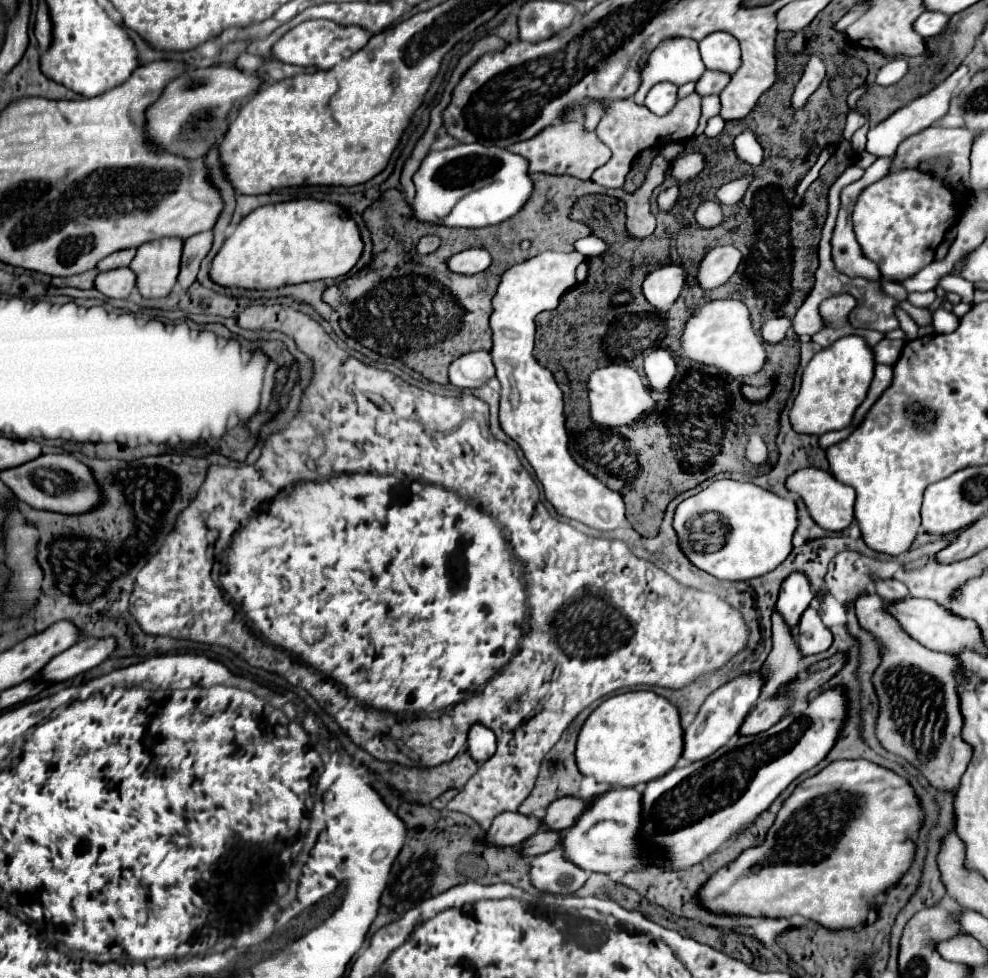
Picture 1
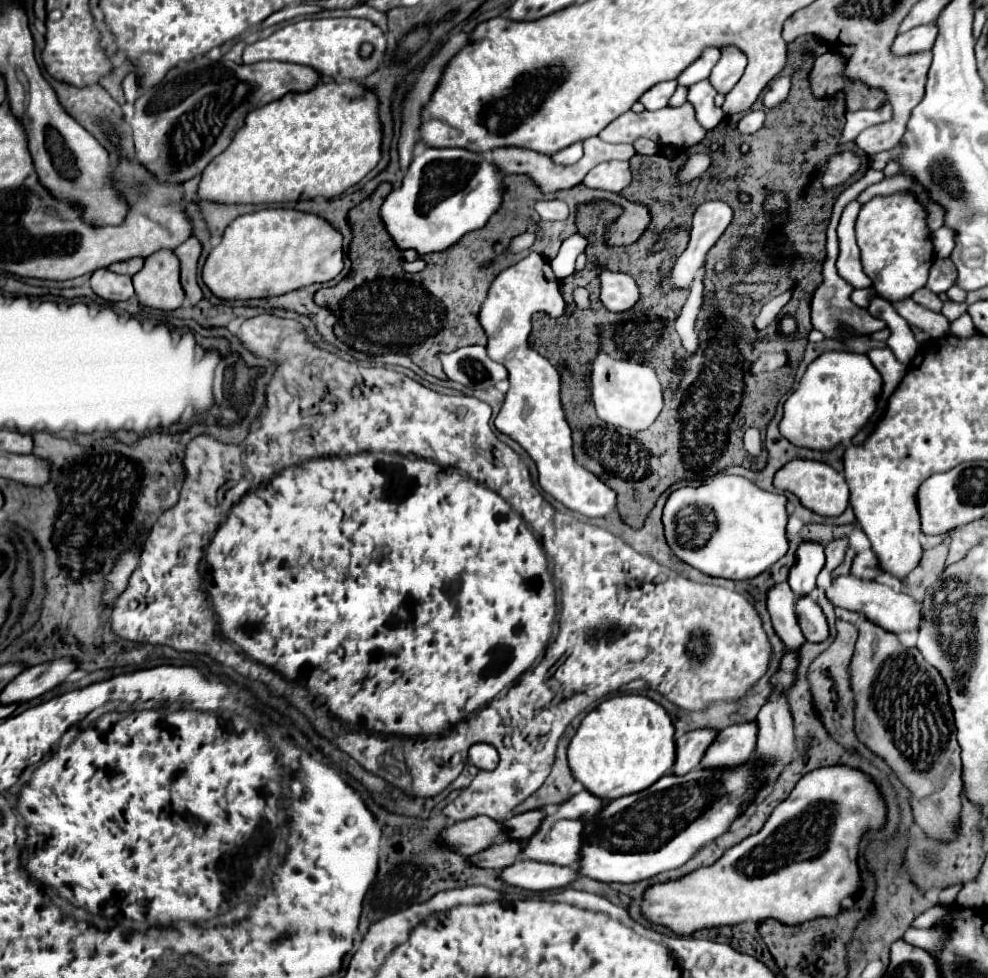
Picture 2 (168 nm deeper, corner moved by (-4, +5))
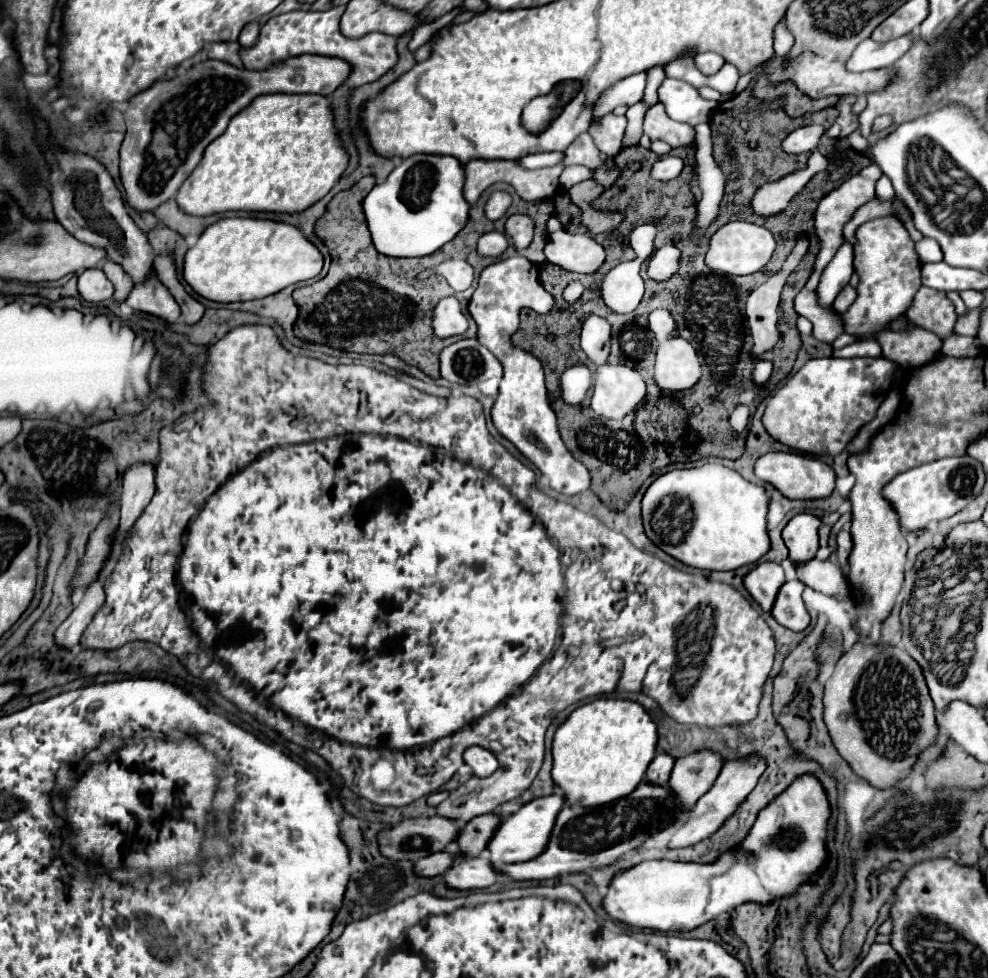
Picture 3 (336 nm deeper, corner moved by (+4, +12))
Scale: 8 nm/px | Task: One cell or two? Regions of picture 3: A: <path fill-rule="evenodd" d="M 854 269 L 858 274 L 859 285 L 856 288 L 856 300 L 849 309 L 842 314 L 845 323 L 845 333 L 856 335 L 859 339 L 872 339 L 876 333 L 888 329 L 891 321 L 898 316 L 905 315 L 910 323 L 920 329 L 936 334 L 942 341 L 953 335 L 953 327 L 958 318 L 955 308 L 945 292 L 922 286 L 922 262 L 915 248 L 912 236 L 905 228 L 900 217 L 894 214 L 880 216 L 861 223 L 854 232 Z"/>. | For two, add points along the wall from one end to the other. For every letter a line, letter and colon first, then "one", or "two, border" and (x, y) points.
A: two, border (921, 286), (916, 290), (904, 314)

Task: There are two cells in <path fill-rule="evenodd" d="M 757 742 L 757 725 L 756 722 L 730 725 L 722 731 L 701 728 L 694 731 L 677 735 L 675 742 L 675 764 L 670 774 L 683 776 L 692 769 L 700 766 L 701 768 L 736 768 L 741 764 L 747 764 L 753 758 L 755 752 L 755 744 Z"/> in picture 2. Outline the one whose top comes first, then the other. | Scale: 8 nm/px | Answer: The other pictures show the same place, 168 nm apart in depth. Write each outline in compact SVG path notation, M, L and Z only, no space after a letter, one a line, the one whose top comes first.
M756 722L722 729L701 758L701 768L736 768L753 758L757 742Z
M701 728L677 735L675 742L675 764L670 774L683 776L692 769L700 766L701 758L713 740L717 738L718 731Z

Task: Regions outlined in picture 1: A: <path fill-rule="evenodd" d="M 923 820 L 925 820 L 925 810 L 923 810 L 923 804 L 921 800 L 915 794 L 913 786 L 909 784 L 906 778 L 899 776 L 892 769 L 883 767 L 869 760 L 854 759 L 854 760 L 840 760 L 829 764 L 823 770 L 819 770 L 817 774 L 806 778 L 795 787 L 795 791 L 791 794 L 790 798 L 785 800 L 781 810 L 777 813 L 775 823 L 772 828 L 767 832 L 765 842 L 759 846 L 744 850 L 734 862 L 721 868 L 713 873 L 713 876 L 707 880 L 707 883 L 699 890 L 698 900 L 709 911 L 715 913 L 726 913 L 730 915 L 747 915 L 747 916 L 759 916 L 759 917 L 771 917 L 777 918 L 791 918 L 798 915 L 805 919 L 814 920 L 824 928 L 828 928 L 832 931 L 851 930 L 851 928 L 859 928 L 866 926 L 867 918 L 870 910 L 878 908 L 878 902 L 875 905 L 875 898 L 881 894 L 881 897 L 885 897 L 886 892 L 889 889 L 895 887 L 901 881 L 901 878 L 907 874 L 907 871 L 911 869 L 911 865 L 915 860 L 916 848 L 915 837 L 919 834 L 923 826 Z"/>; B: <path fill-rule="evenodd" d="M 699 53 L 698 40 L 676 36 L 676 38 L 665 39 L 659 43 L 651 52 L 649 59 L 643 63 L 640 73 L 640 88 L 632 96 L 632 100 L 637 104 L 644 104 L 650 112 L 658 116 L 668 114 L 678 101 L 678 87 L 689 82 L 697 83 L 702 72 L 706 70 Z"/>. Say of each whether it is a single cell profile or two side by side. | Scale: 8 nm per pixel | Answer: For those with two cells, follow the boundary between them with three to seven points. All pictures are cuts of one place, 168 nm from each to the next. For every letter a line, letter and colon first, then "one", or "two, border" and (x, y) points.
A: one
B: two, border (678, 86), (667, 80), (657, 81), (645, 94), (644, 103)

